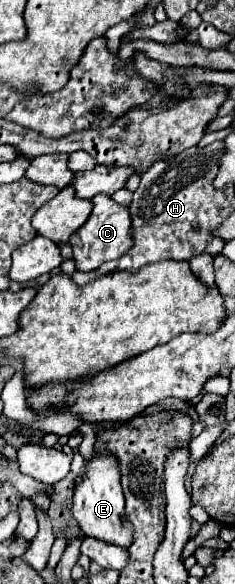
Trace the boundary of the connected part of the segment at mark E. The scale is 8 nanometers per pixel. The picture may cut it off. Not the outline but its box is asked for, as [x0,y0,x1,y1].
[73,456,133,548]

